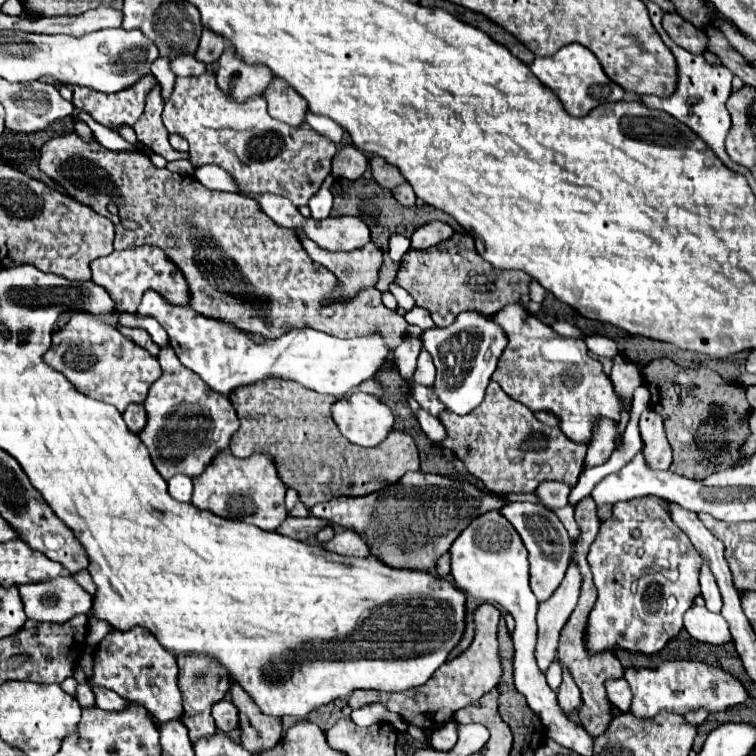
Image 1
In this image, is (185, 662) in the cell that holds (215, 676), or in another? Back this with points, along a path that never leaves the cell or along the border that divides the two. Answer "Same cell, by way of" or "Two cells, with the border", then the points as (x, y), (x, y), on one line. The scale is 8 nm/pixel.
Same cell, by way of (200, 668)

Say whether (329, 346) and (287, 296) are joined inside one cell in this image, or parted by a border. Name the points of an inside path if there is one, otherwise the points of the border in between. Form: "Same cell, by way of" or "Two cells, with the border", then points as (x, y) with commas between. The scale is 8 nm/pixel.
Two cells, with the border (260, 339), (275, 339), (281, 337), (290, 329), (309, 327), (341, 337), (342, 339), (364, 338), (379, 334), (383, 338), (384, 343)

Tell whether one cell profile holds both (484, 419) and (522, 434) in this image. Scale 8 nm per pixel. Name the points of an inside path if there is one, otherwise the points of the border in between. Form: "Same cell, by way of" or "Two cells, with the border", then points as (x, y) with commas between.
Same cell, by way of (505, 432), (511, 441)

